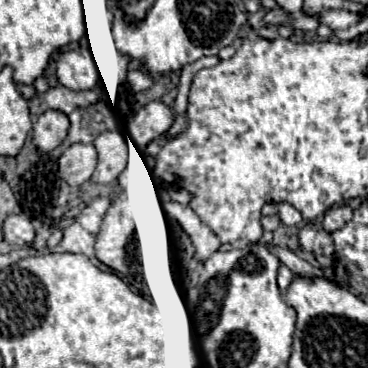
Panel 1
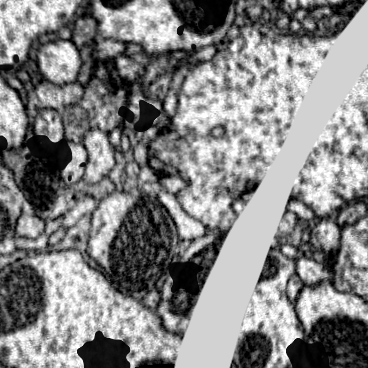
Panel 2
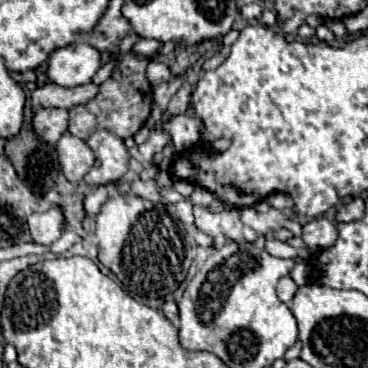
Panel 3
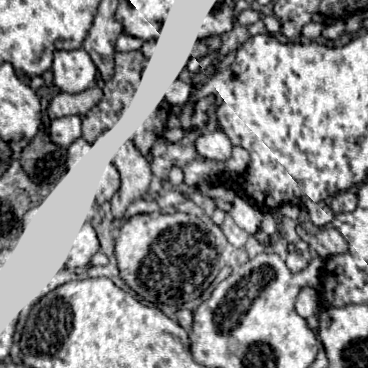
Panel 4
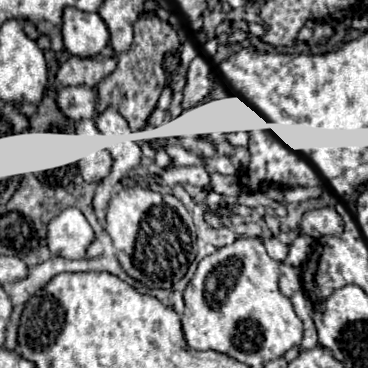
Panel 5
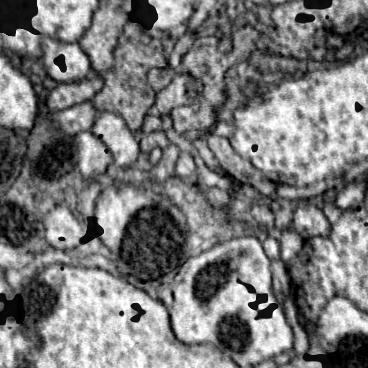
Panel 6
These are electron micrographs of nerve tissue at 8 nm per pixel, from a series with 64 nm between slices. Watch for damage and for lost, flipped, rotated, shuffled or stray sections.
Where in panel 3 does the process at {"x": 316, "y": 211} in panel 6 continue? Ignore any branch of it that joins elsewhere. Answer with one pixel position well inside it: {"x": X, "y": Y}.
{"x": 320, "y": 234}

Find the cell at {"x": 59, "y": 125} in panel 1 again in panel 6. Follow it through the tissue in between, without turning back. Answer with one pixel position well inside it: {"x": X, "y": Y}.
{"x": 77, "y": 118}

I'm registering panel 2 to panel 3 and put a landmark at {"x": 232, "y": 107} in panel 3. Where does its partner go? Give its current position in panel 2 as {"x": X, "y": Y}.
{"x": 221, "y": 103}

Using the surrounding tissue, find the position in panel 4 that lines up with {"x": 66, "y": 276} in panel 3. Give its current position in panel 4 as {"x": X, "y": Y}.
{"x": 82, "y": 295}

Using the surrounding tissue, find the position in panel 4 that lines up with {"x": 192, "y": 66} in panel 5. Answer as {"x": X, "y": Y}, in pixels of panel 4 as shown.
{"x": 199, "y": 100}

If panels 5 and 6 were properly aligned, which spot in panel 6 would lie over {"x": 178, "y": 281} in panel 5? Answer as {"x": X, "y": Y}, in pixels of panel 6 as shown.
{"x": 168, "y": 279}

